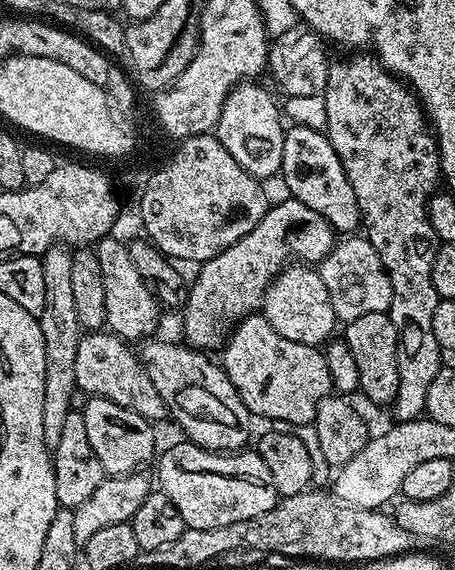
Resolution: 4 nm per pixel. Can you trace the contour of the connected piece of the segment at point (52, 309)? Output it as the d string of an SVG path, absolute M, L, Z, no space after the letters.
M59 243L52 245L41 254L41 272L45 275L45 307L43 314L38 317L41 335L45 339L45 408L41 410L41 424L45 426L45 443L49 447L61 443L61 430L65 424L65 415L69 415L73 411L69 399L73 396L75 388L73 371L81 330L77 323L77 311L73 311L73 291L71 289L73 263L71 255L72 250Z

